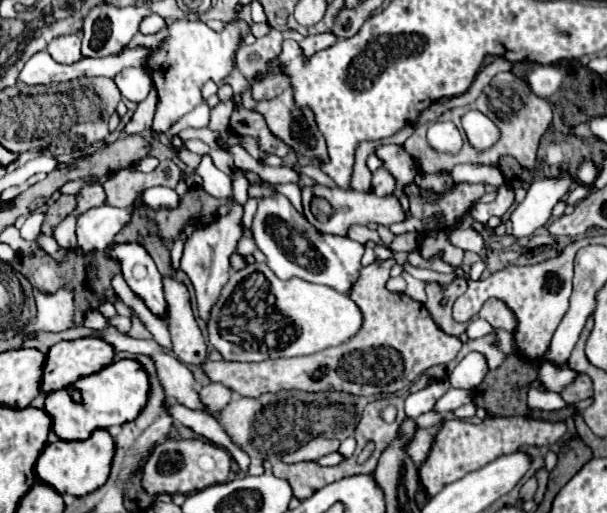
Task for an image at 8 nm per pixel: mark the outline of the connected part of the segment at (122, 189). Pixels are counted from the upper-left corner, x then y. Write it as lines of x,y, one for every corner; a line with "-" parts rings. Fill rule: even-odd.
164,161
150,173
138,173
138,171
130,171
130,169
118,171
118,173
114,173
114,177
110,181
106,181
102,185
106,189
108,205
128,207
134,203
140,189
150,189
154,185
176,187
178,179
180,179
180,169
172,161
-
164,169
168,169
168,173
164,173

